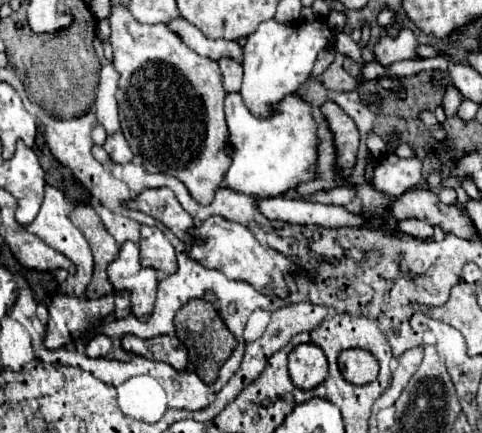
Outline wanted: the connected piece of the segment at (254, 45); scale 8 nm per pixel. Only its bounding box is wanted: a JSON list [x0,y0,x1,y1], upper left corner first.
[240,19,334,115]

